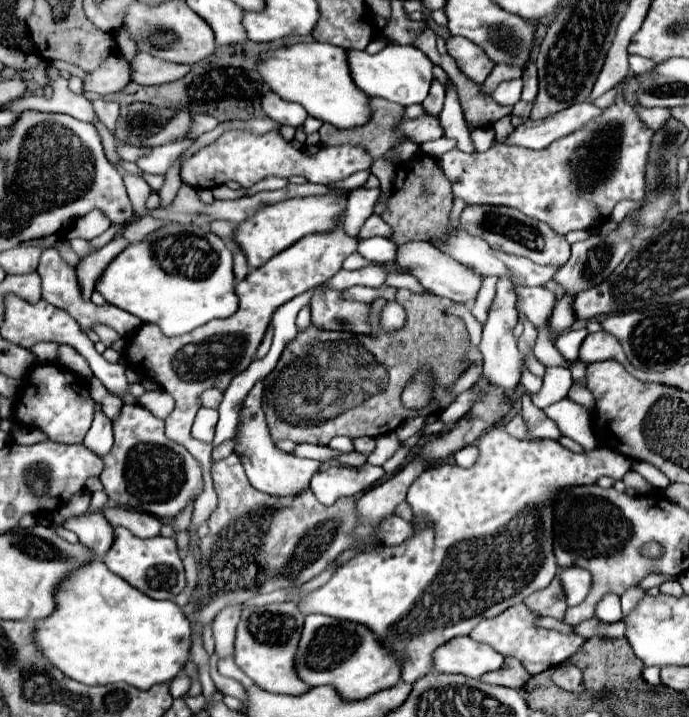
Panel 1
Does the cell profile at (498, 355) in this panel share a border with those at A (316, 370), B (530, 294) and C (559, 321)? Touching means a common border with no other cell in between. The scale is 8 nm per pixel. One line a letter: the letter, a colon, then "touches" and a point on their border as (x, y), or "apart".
A: touches (479, 353)
B: touches (515, 301)
C: apart

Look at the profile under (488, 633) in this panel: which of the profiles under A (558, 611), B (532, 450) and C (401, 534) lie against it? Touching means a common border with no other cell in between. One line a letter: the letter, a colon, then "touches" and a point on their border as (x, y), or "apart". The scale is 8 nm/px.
A: touches (530, 609)
B: touches (495, 616)
C: apart

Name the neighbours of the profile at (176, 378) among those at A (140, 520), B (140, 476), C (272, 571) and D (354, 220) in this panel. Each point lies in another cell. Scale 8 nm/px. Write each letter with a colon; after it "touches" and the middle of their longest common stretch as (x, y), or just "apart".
A: apart
B: touches (188, 452)
C: touches (214, 490)
D: touches (346, 233)

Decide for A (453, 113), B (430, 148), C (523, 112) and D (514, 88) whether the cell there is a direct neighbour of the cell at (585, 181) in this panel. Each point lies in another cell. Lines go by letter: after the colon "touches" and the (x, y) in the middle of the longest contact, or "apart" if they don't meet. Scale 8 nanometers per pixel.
A: touches (465, 151)
B: touches (445, 151)
C: apart
D: apart

